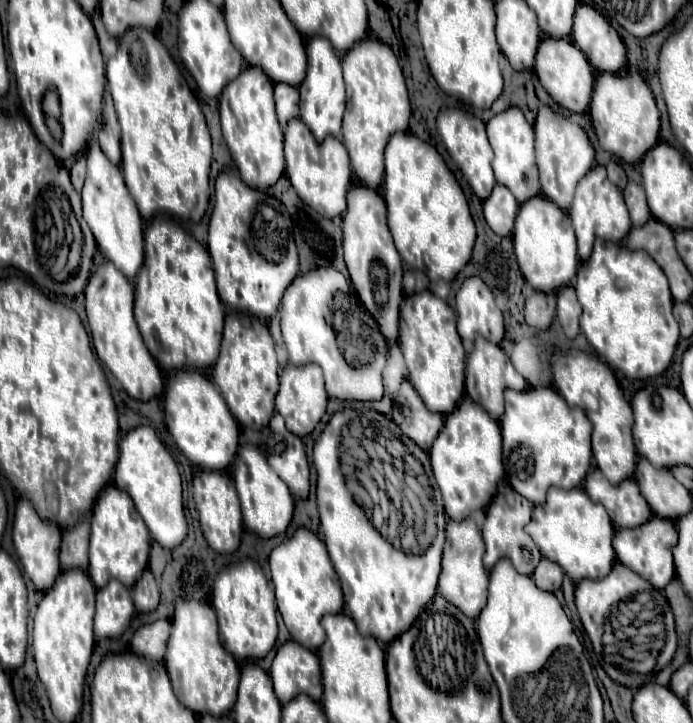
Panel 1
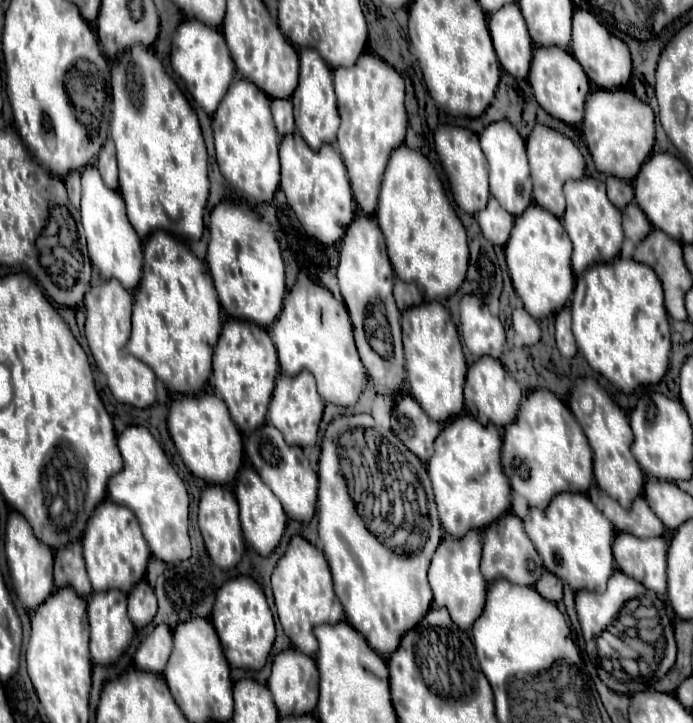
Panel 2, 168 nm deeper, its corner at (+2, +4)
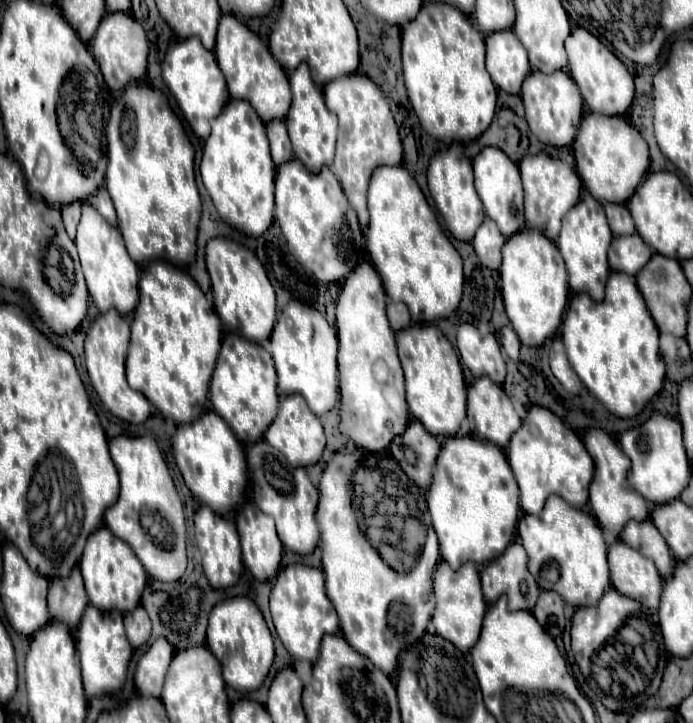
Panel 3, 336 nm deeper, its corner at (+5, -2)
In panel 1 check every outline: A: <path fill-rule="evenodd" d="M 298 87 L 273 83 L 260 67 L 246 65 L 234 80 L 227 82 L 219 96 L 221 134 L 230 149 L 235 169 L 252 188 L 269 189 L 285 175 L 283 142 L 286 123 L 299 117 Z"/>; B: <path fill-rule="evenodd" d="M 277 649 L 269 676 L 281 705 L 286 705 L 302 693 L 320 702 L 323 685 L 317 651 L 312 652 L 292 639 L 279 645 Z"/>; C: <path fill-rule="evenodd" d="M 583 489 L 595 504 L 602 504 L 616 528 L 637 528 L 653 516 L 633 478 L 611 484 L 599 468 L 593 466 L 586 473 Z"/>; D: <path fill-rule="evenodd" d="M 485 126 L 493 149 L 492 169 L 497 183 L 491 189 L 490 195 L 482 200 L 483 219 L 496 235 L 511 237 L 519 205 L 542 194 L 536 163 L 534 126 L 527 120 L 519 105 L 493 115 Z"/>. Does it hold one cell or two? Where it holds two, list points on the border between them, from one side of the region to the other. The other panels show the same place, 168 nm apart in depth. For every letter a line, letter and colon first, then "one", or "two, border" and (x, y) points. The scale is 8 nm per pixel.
A: two, border (275, 83), (273, 85), (275, 114), (283, 128)
B: one
C: one
D: two, border (497, 183), (503, 183), (511, 191), (514, 199), (519, 204)

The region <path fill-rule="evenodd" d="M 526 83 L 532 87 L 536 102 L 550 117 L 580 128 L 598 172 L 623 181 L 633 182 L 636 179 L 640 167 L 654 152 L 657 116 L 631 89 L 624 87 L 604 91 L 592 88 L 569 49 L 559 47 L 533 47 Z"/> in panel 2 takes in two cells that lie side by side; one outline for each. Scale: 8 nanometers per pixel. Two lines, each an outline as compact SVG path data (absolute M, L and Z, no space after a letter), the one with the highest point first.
M533 47L531 67L526 79L536 102L550 117L569 126L580 128L585 114L585 101L592 85L569 49Z
M628 87L617 88L615 91L592 88L586 97L580 131L596 170L605 176L633 182L640 167L654 152L656 119L652 108L640 101Z

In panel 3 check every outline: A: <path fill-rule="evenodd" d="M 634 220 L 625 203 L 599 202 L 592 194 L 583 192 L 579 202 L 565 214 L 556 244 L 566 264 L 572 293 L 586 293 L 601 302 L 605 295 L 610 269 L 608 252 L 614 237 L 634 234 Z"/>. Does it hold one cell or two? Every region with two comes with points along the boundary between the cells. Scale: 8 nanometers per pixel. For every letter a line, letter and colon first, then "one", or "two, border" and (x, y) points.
A: two, border (603, 203), (604, 214), (614, 236)

